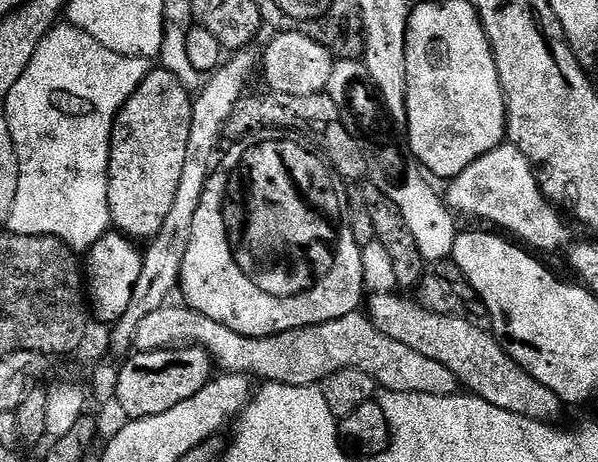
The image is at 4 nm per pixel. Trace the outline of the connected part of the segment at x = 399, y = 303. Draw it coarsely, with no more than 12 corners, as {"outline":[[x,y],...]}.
{"outline":[[368,300],[379,333],[447,365],[488,406],[558,422],[563,404],[464,314]]}

